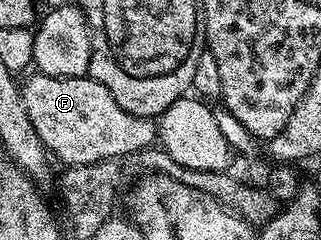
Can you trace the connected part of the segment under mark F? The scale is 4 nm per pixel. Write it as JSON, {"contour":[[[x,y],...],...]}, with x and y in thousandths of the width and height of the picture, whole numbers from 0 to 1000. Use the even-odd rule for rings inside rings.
{"contour":[[[103,300],[81,342],[62,346],[72,433],[109,550],[121,550],[128,604],[168,663],[202,675],[206,696],[268,692],[287,675],[327,675],[336,658],[399,658],[408,642],[436,642],[442,625],[474,613],[492,571],[492,529],[480,496],[436,492],[358,433],[346,383],[321,367],[293,325],[174,325],[125,300]]]}

